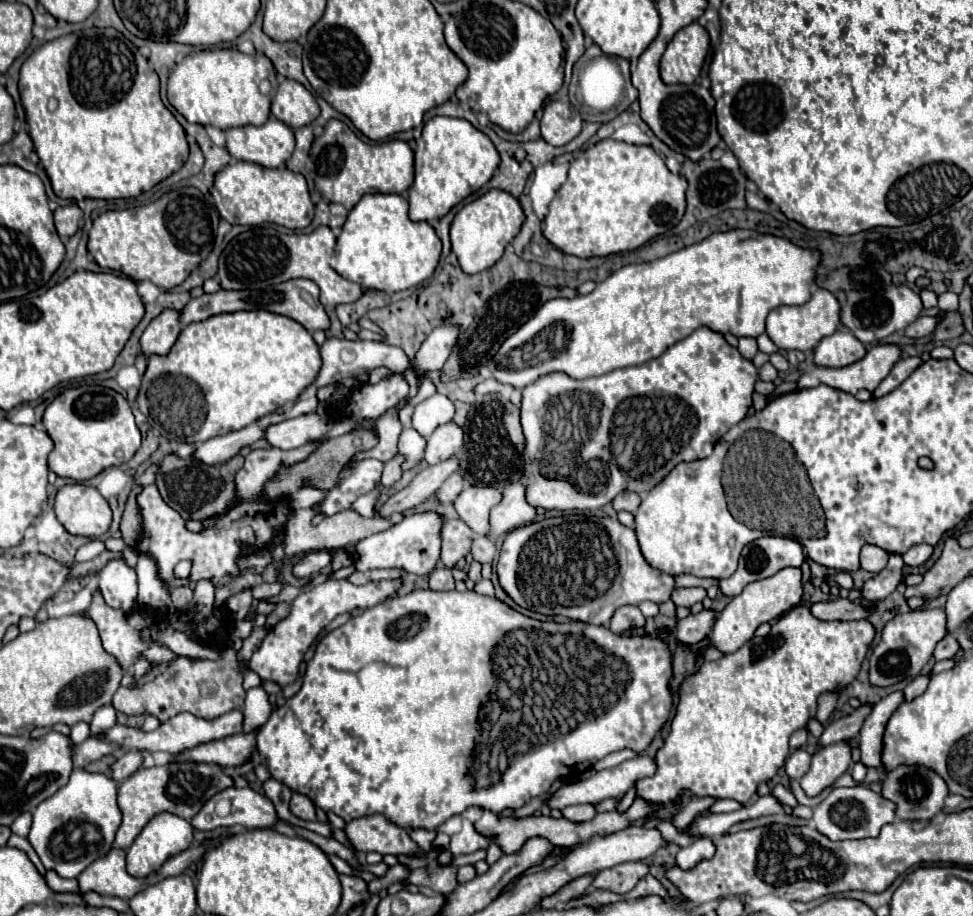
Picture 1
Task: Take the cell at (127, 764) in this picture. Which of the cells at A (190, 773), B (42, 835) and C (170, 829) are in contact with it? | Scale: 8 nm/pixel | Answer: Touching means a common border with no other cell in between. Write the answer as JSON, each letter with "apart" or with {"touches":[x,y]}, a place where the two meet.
{"A":{"touches":[131,774]},"B":{"touches":[113,778]},"C":"apart"}

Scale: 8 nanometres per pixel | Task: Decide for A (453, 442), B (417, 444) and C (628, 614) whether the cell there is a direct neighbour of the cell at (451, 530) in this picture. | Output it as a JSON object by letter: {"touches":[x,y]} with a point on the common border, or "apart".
{"A":"apart","B":"apart","C":"apart"}

